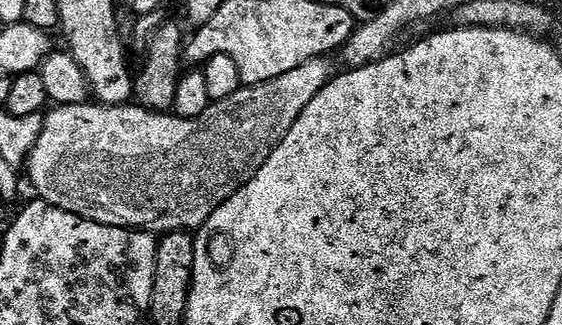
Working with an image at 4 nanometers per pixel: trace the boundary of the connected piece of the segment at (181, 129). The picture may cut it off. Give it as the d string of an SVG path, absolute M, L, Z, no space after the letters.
M329 57L303 61L303 65L291 69L291 73L283 73L283 77L275 77L271 81L263 81L252 85L242 85L235 93L231 93L231 97L210 102L205 114L194 119L182 119L176 113L151 111L148 107L140 105L106 105L100 101L54 106L54 111L51 112L52 110L50 110L44 116L41 133L37 138L36 145L33 146L33 152L29 154L27 160L29 179L37 186L36 194L40 198L46 199L47 202L53 203L57 207L74 211L76 215L84 215L98 221L108 221L112 227L152 229L157 233L202 227L207 221L207 217L211 217L211 213L215 213L215 209L219 209L219 205L223 205L223 201L230 199L248 179L255 177L255 173L259 173L259 169L263 169L267 157L271 157L271 153L283 141L283 137L287 137L287 133L291 129L291 125L295 125L299 113L303 113L303 109L307 109L307 105L311 105L311 101L315 101L317 94L335 78L333 61Z

